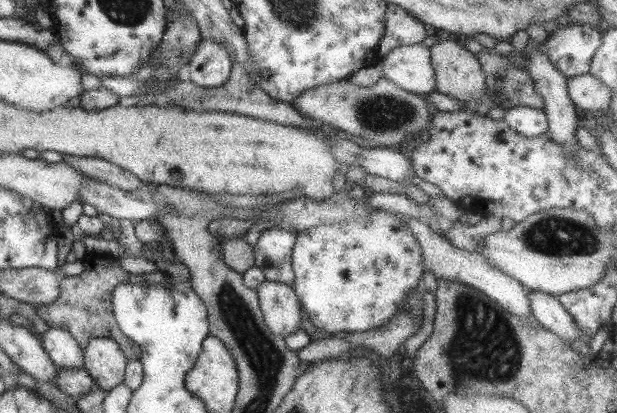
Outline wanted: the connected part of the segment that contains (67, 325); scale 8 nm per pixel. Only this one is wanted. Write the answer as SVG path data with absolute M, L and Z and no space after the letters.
M105 256L95 257L95 259L83 259L83 271L79 275L74 276L63 276L60 275L58 279L58 298L55 301L47 305L36 306L36 315L45 322L51 328L59 328L68 332L73 340L77 343L79 348L84 348L87 346L90 338L110 338L114 340L118 347L121 349L121 352L128 358L128 360L140 358L140 346L137 346L130 338L124 336L124 334L119 330L116 320L114 319L112 310L111 310L111 300L113 288L119 283L156 283L161 285L168 285L164 282L164 274L157 271L155 273L149 274L131 274L127 273L125 270L121 269L119 265L119 260L108 258Z

